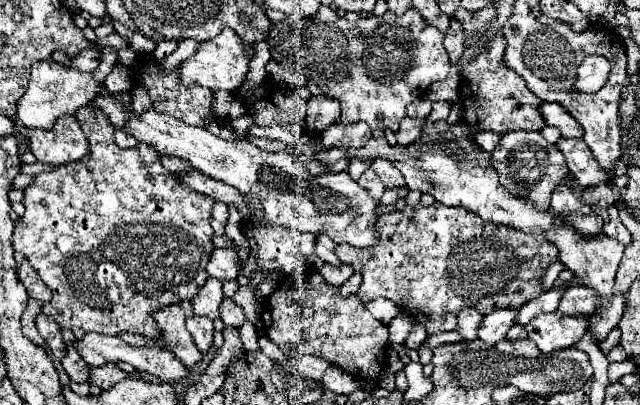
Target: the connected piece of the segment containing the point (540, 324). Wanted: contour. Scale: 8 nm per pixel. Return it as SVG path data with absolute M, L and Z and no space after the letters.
M542 313L534 317L526 327L528 339L536 343L542 353L568 349L576 345L586 331L586 317Z

